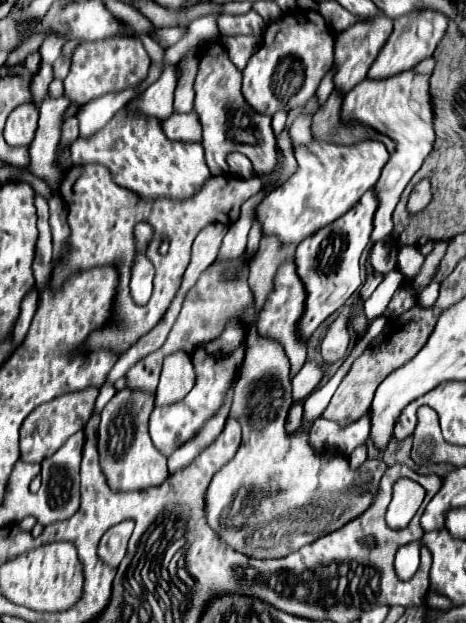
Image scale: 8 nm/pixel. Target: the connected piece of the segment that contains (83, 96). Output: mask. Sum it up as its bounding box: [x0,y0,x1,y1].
[65,38,149,102]

